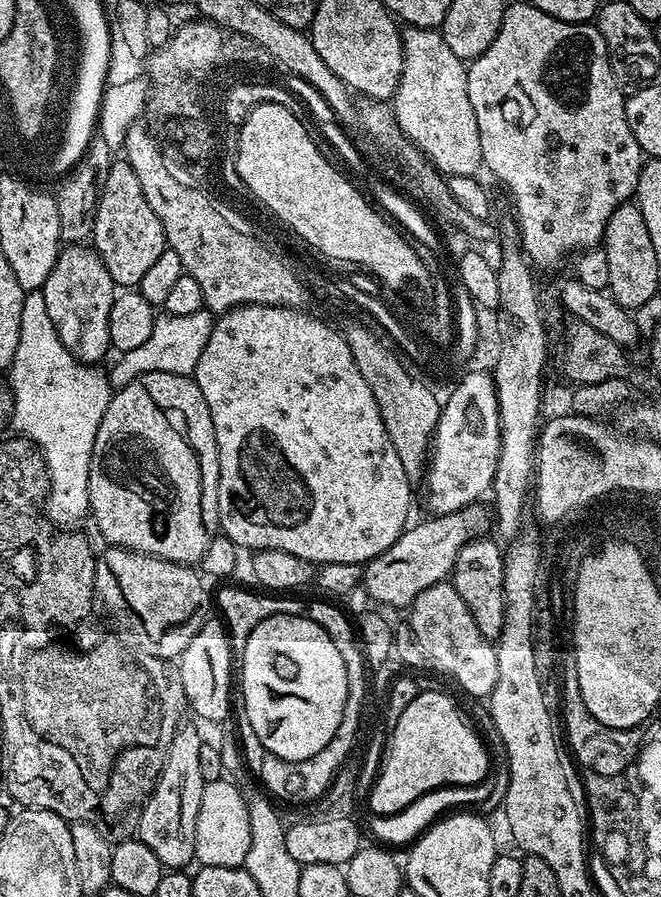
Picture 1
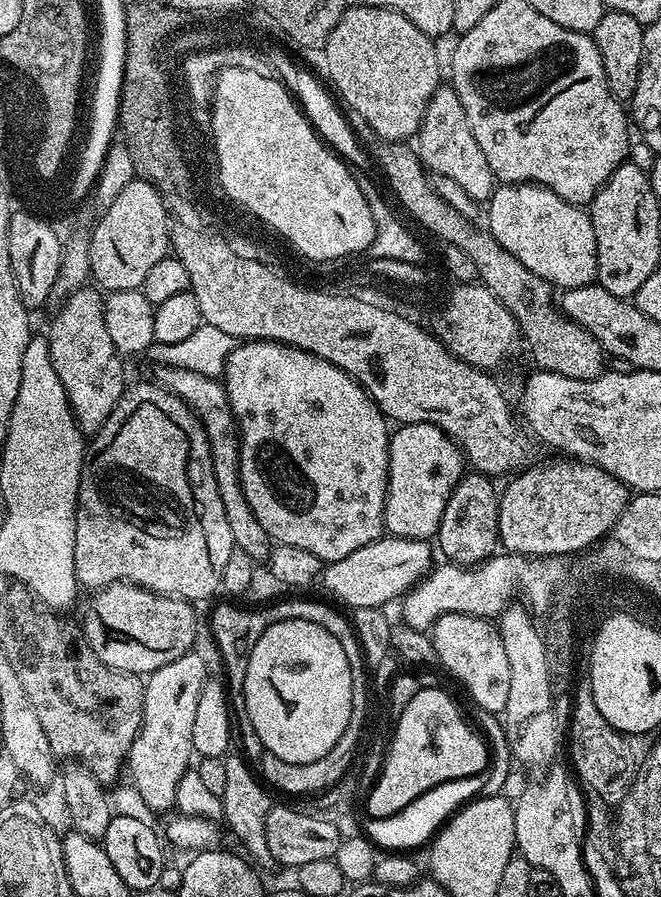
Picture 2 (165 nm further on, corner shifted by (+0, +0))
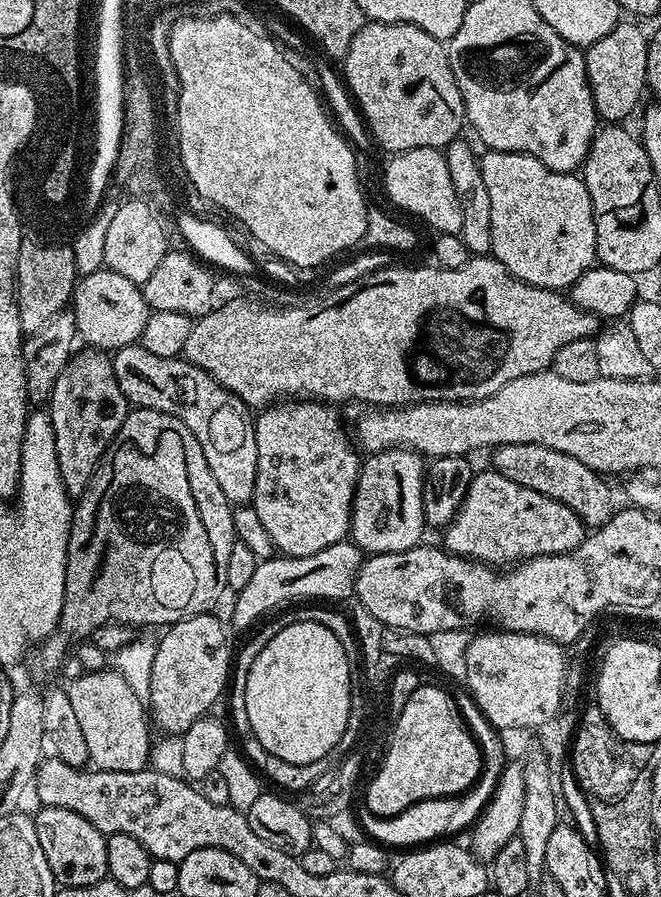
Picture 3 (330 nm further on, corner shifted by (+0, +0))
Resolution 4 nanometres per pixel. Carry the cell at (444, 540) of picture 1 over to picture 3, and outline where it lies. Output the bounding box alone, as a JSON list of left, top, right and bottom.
[232,538,362,629]

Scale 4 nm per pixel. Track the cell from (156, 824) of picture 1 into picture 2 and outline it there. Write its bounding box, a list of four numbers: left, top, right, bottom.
[126,651,210,813]

